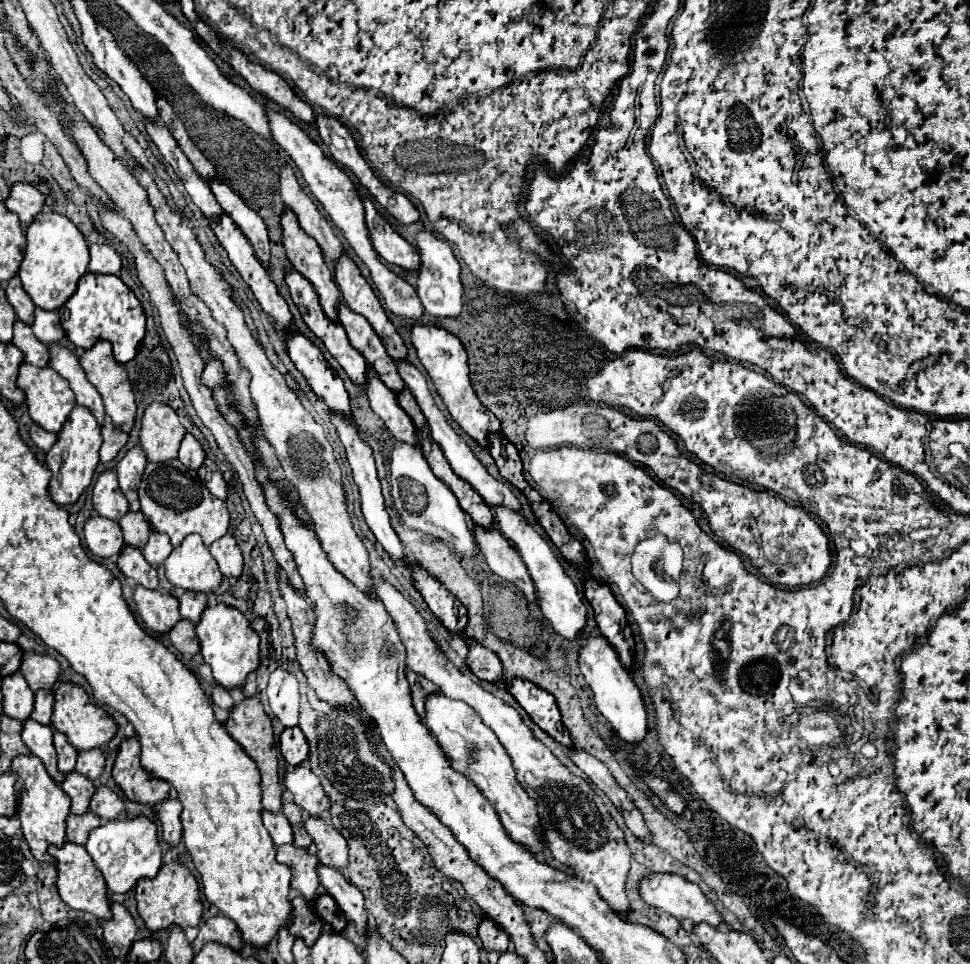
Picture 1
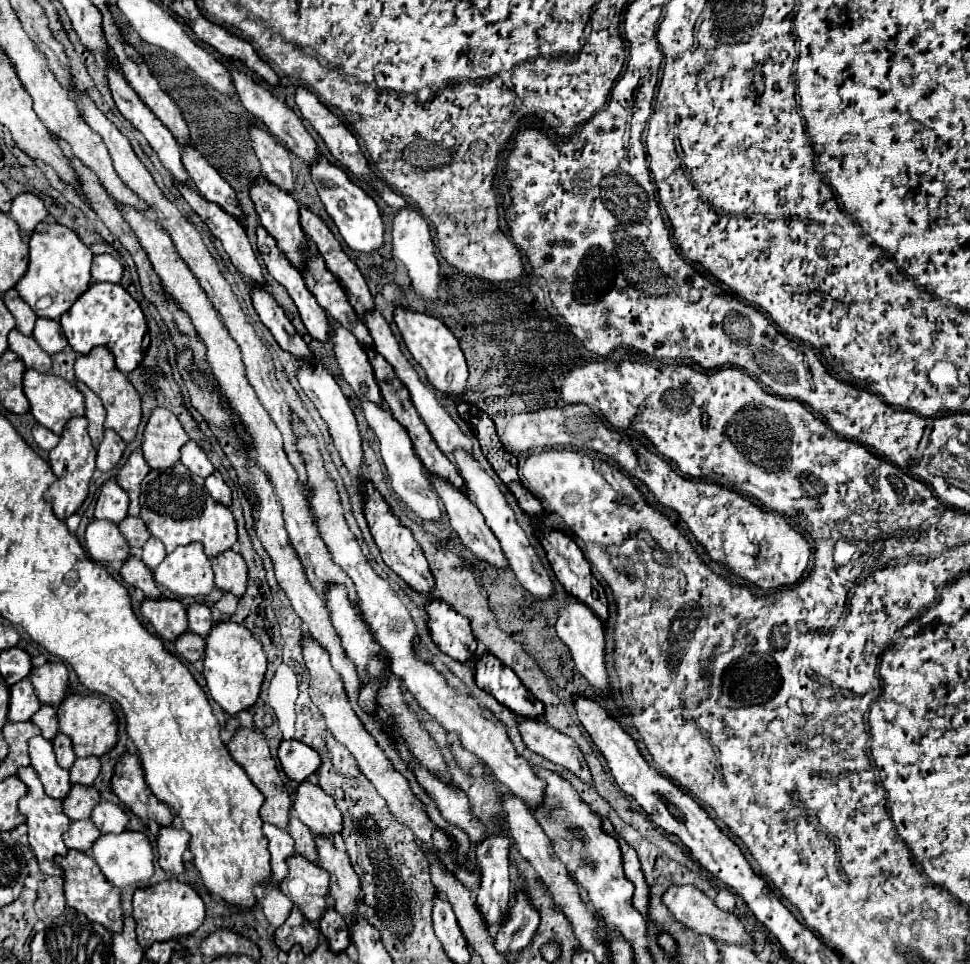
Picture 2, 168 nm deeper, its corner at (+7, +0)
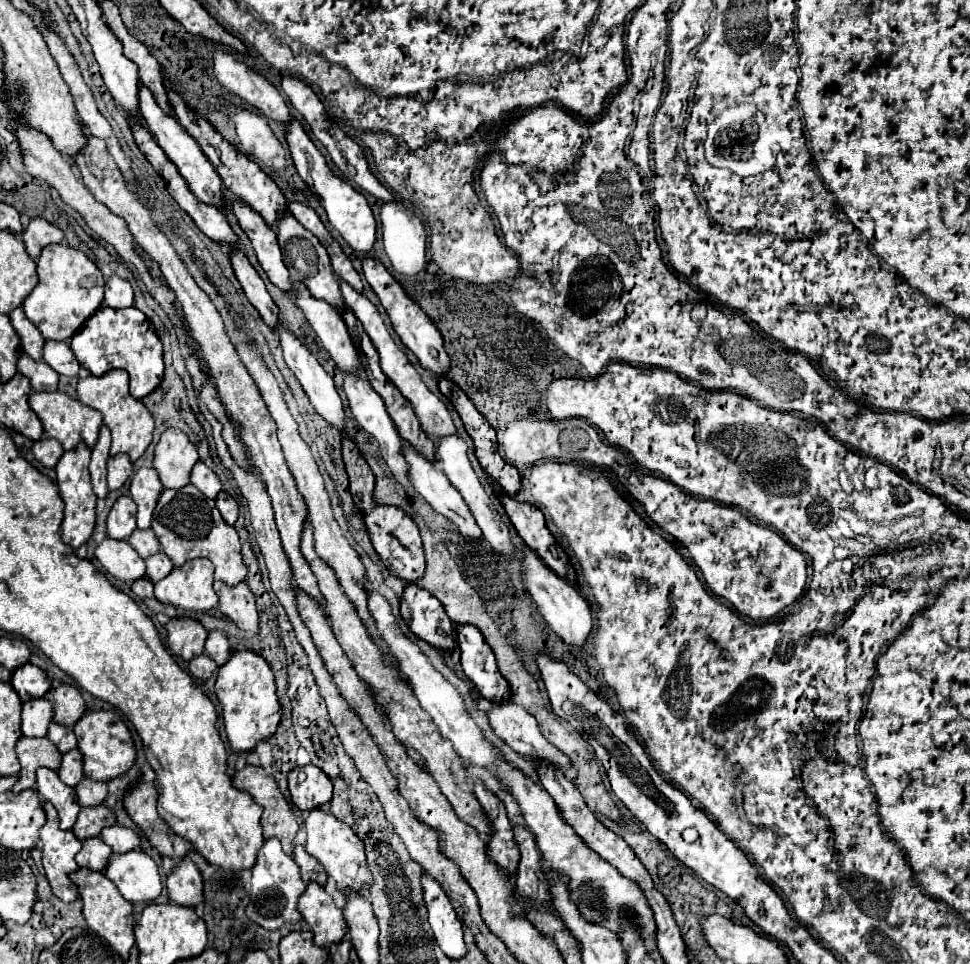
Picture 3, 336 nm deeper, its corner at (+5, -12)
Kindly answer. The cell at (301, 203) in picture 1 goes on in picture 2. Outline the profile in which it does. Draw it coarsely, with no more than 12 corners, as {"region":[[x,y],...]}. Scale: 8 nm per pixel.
{"region":[[249,126],[251,146],[265,178],[293,194],[287,148],[269,132]]}

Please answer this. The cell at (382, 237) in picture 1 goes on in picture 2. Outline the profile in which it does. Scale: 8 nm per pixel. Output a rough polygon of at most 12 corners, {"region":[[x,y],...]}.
{"region":[[321,154],[313,184],[345,244],[381,248],[375,200]]}

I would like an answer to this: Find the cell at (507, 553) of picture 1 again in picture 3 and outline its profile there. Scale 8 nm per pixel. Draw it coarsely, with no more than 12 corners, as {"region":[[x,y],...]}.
{"region":[[405,446],[411,484],[467,540],[481,530],[433,462]]}

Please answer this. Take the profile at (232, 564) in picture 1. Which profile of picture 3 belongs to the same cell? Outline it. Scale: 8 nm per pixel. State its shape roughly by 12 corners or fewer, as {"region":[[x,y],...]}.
{"region":[[215,582],[219,610],[241,630],[257,632],[255,596],[247,582]]}

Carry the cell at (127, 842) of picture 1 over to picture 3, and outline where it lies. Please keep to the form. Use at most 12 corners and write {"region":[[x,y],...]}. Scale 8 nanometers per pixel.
{"region":[[143,850],[113,854],[105,876],[129,902],[161,894],[159,868]]}

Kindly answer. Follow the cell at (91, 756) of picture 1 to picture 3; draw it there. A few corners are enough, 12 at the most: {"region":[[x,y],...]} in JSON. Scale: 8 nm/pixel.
{"region":[[83,778],[75,786],[79,806],[97,806],[107,784]]}

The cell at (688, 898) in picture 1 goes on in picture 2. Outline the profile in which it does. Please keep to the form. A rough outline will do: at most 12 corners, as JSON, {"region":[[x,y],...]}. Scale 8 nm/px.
{"region":[[671,886],[663,902],[697,934],[755,944],[743,922],[695,886]]}

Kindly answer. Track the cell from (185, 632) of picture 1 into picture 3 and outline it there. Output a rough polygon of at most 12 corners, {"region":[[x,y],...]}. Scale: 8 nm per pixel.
{"region":[[209,654],[189,660],[193,678],[207,680],[213,676],[217,664]]}

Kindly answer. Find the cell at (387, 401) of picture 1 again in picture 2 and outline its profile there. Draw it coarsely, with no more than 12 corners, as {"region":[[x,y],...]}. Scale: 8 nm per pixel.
{"region":[[339,322],[331,344],[359,400],[383,404],[371,362]]}

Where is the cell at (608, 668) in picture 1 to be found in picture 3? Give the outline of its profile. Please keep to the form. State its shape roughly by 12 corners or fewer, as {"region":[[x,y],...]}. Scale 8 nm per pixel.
{"region":[[525,552],[523,580],[549,628],[583,648],[593,616],[585,598]]}

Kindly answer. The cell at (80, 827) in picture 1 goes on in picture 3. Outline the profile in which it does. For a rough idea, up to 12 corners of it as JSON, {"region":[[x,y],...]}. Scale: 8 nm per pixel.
{"region":[[101,838],[83,840],[75,862],[103,870],[113,850]]}

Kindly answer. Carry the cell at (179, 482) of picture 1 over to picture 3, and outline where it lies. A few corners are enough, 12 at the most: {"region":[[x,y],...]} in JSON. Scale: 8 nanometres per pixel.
{"region":[[165,488],[151,530],[173,566],[209,558],[215,580],[245,580],[239,506]]}

